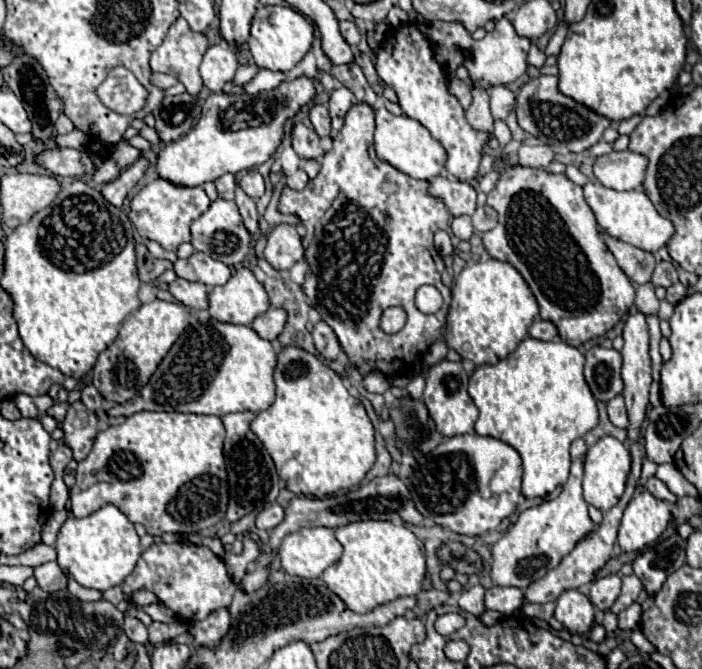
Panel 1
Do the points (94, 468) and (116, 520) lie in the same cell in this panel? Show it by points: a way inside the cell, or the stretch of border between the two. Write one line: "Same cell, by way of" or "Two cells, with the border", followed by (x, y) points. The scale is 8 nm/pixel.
Two cells, with the border (69, 515), (73, 515), (75, 518), (86, 518), (93, 514), (93, 512), (100, 510), (103, 506), (112, 504), (119, 508), (135, 526)

